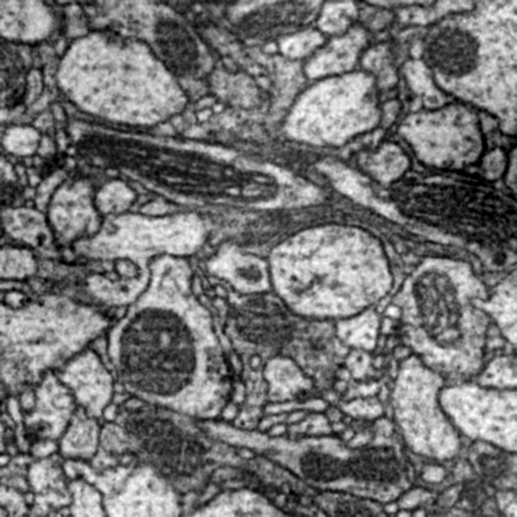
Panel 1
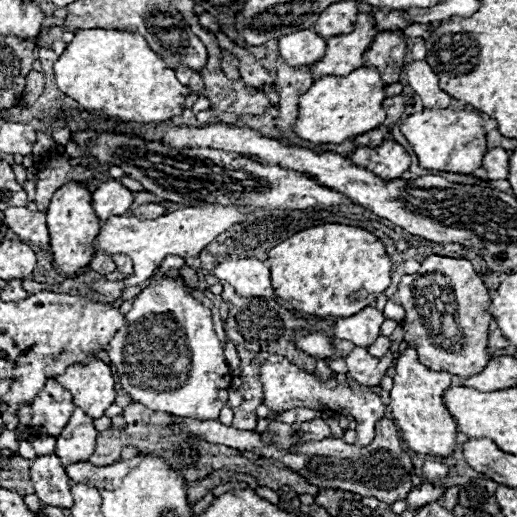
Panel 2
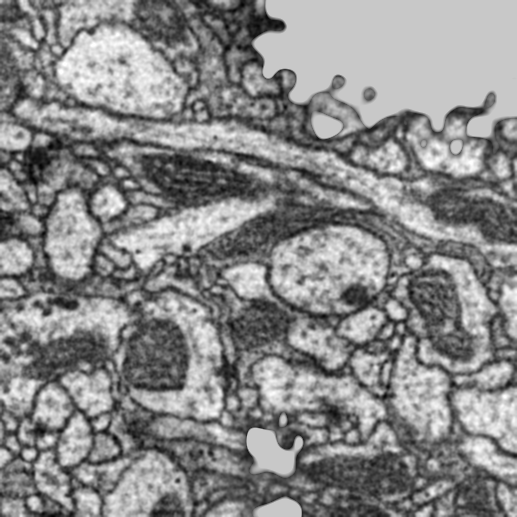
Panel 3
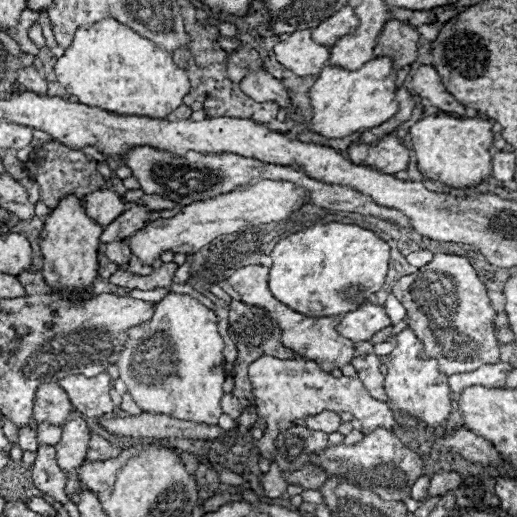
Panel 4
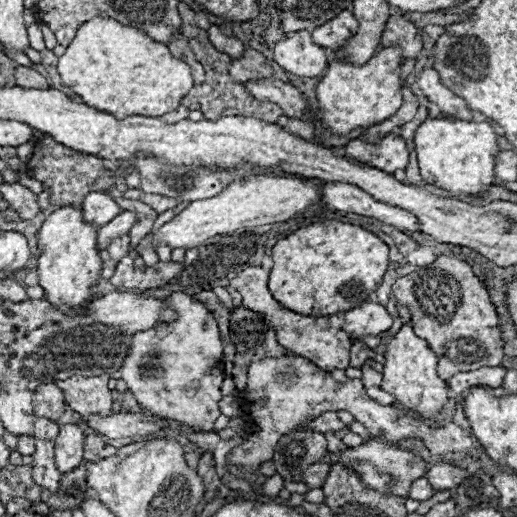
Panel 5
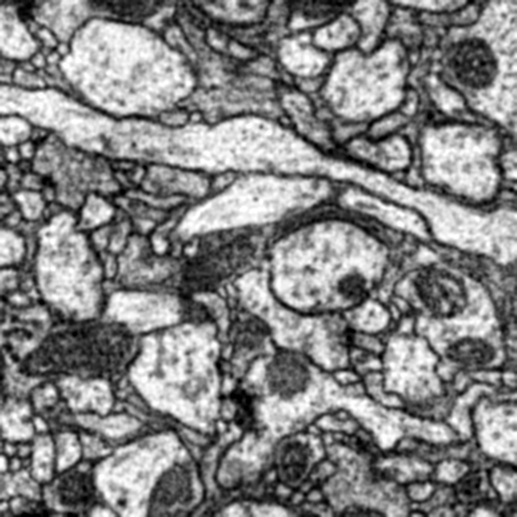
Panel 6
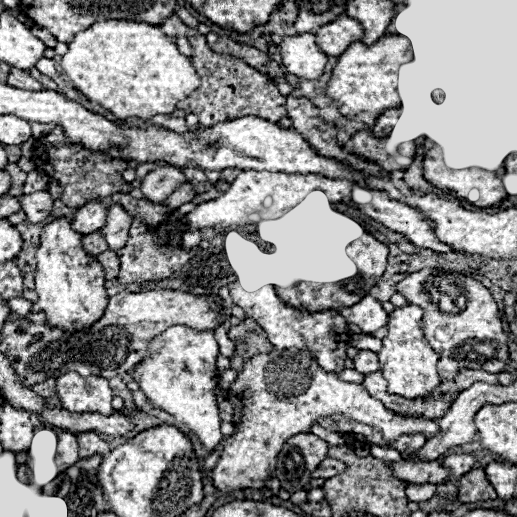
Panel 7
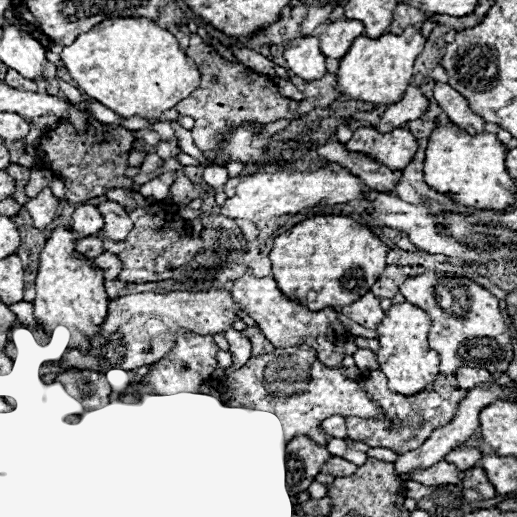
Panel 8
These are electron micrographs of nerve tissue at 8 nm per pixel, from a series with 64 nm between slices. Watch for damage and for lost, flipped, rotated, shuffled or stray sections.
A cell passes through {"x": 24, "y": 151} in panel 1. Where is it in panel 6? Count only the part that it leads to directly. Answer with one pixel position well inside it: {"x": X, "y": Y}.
{"x": 9, "y": 132}

